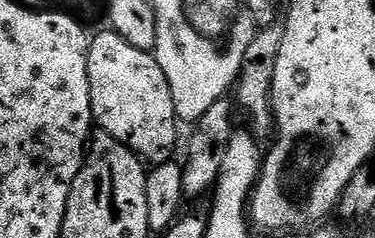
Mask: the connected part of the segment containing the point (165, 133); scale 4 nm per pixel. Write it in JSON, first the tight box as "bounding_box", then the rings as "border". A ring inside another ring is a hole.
{"bounding_box":[88,31,178,165],"border":[[[111,31],[93,36],[88,43],[88,78],[92,119],[99,132],[118,139],[118,143],[122,143],[145,163],[161,165],[163,161],[173,160],[172,152],[176,149],[176,125],[178,126],[174,95],[170,91],[170,83],[162,67],[149,50],[134,47],[126,43],[122,35]]]}

